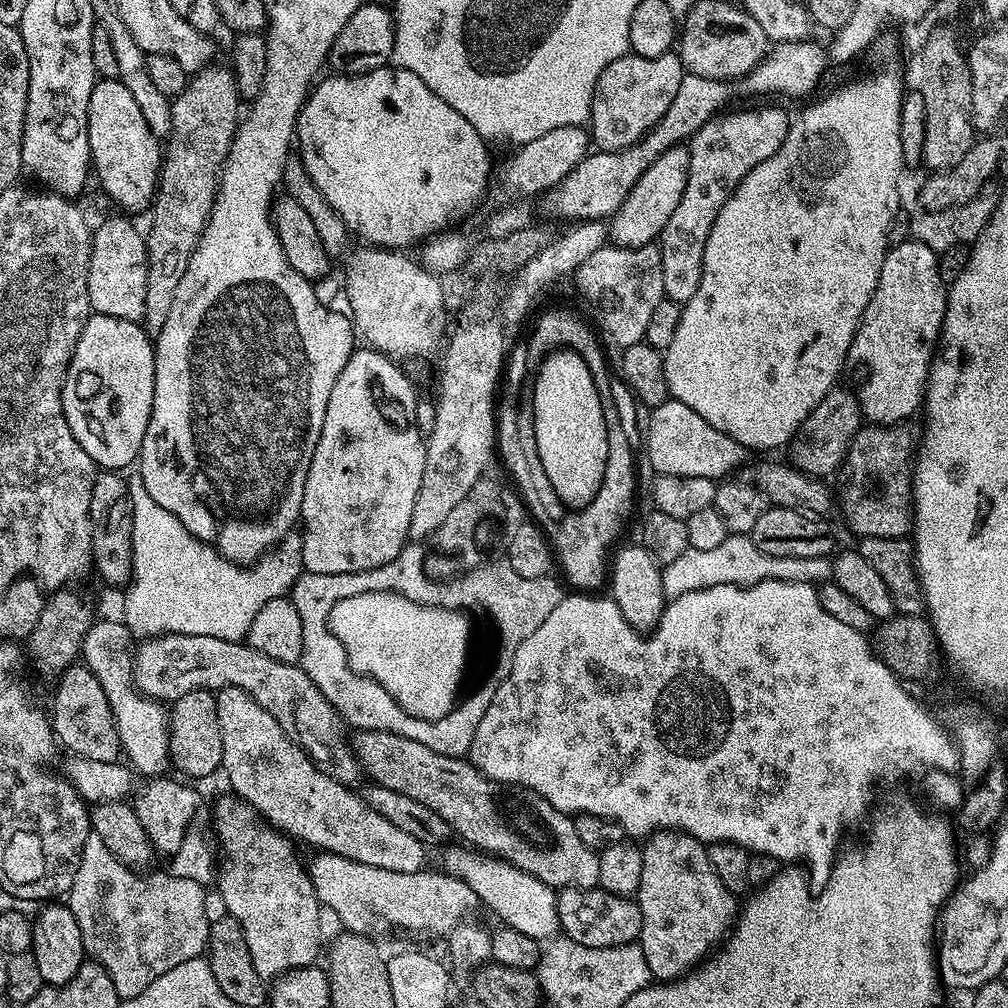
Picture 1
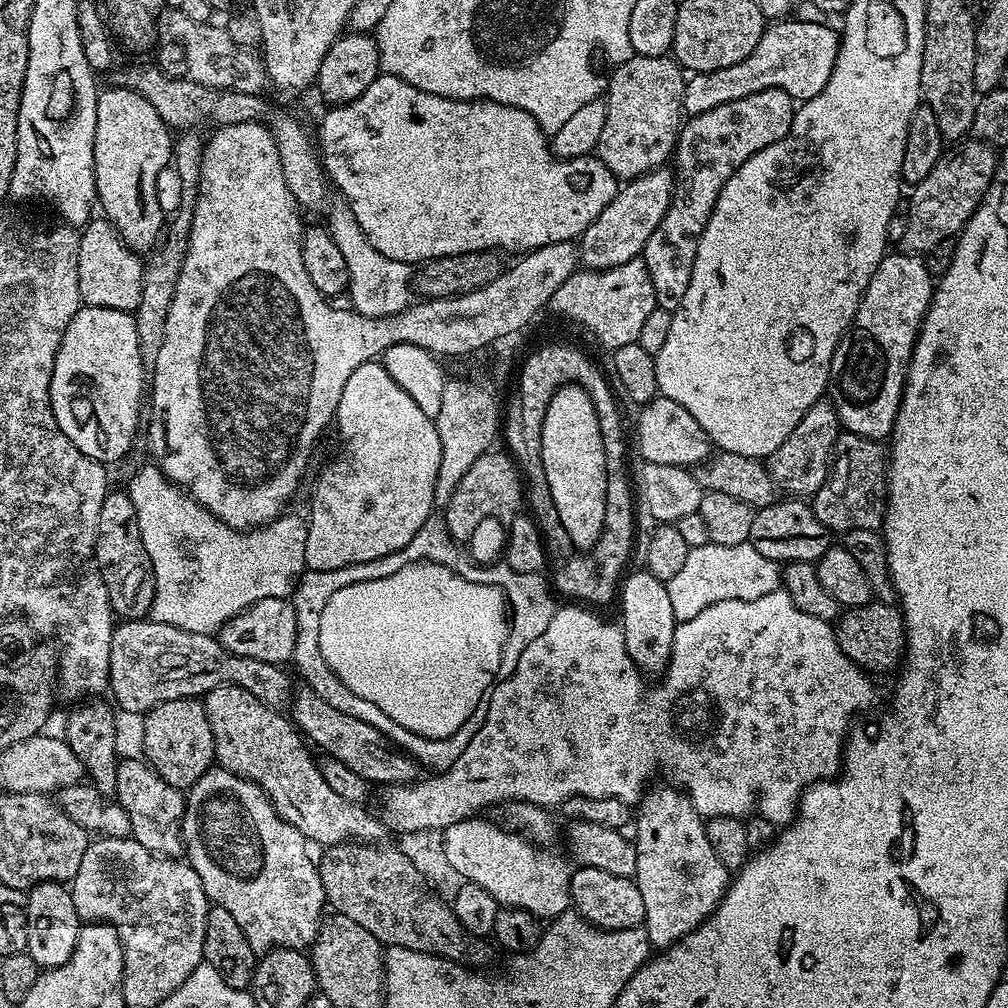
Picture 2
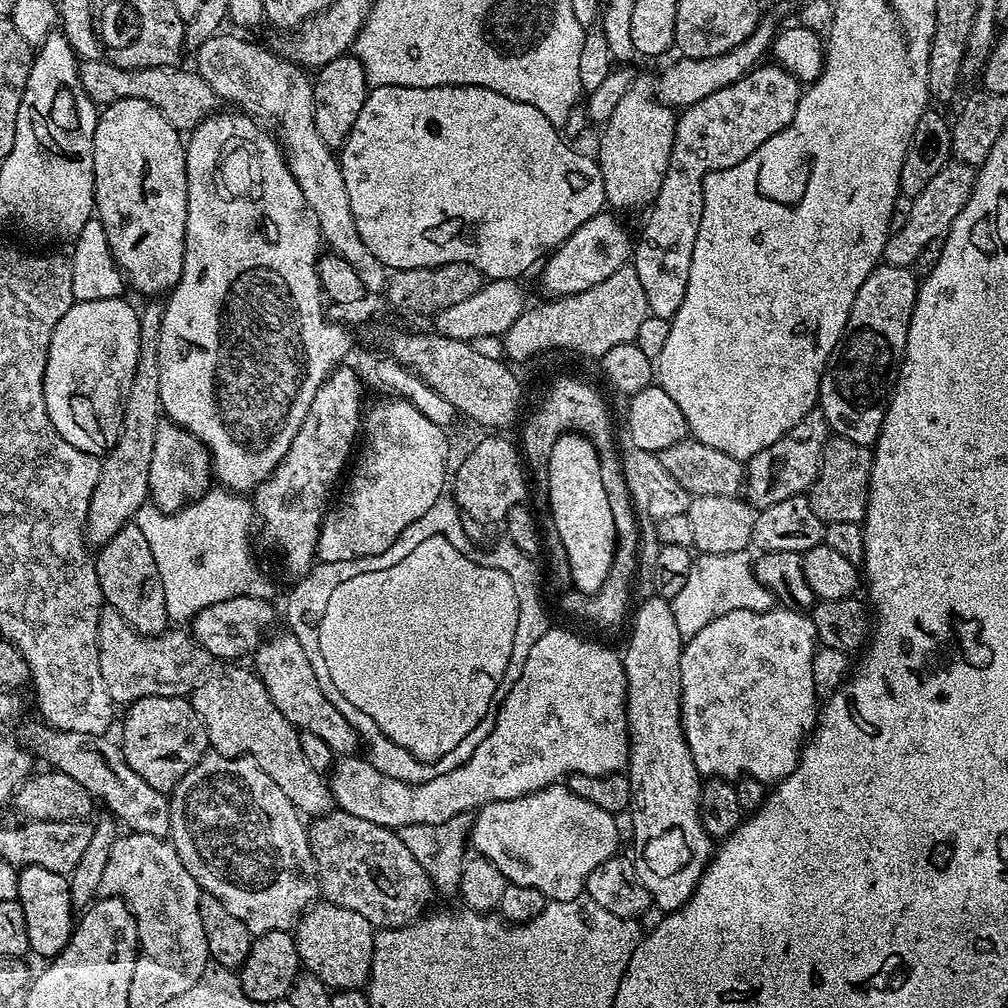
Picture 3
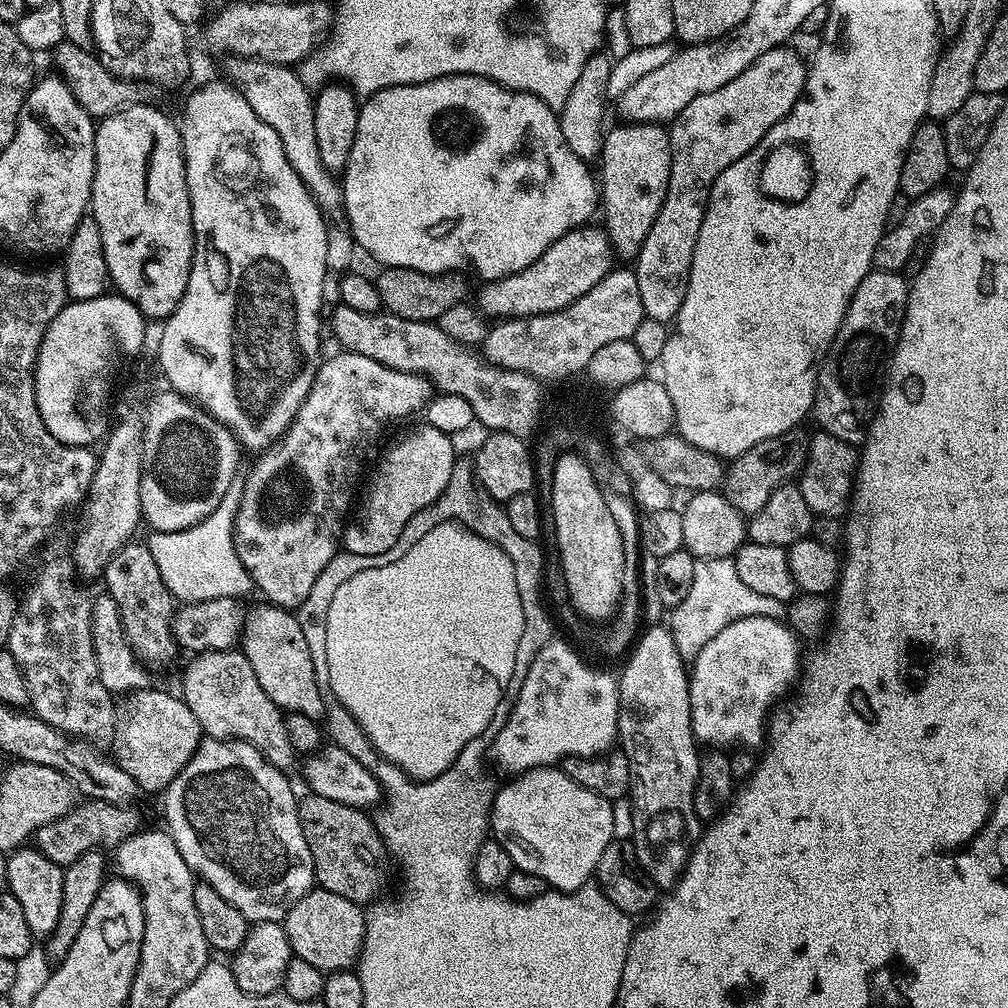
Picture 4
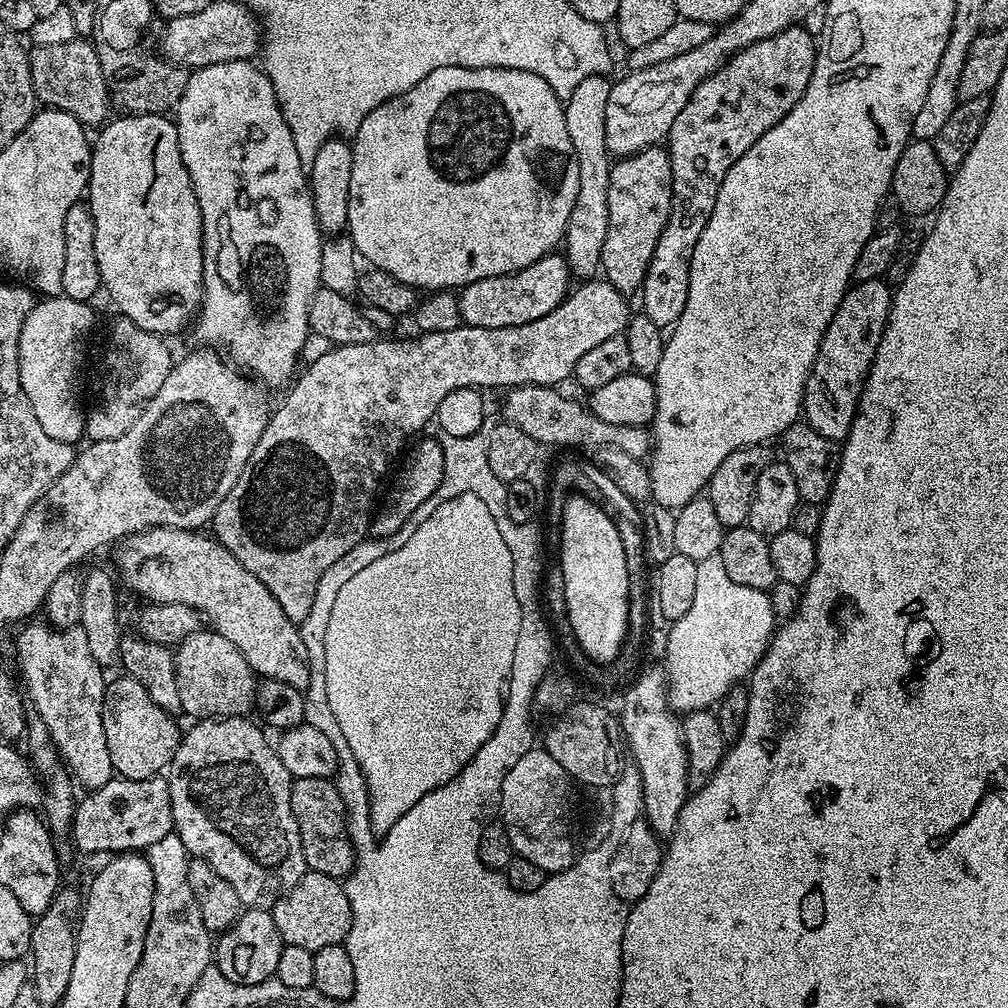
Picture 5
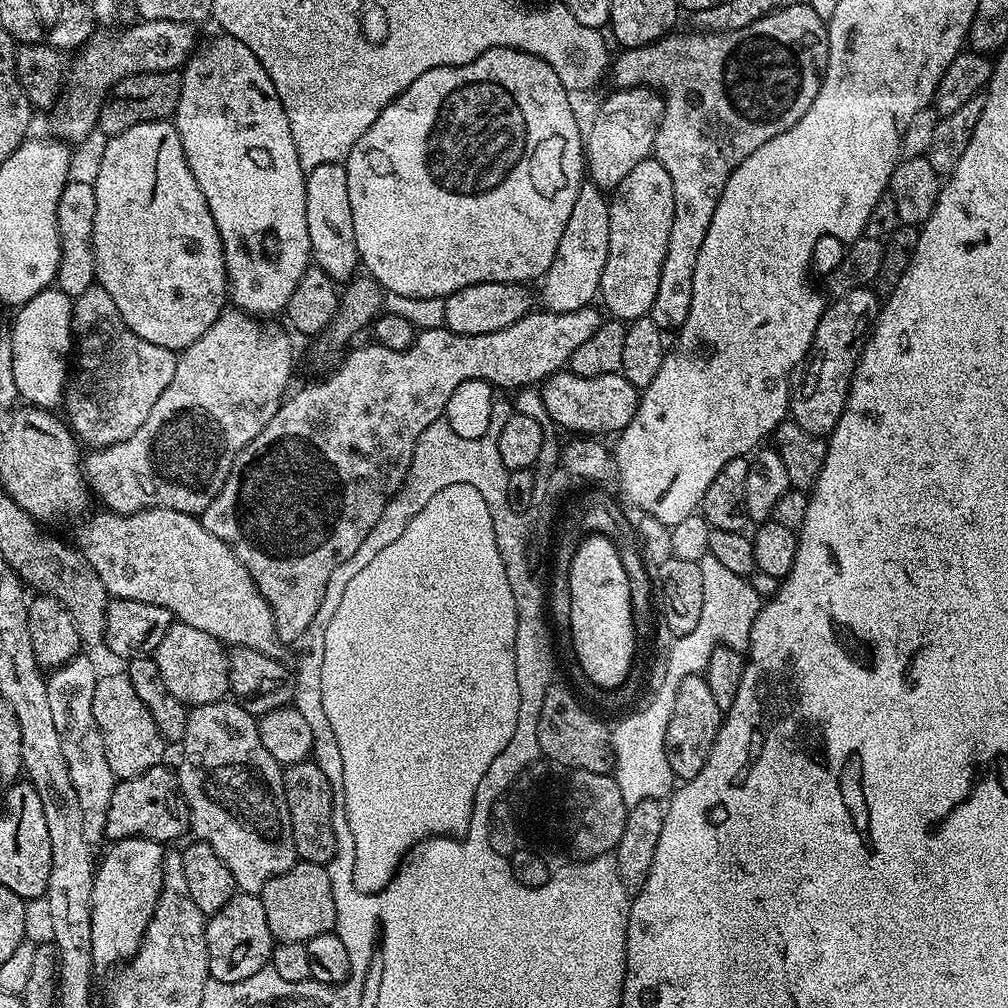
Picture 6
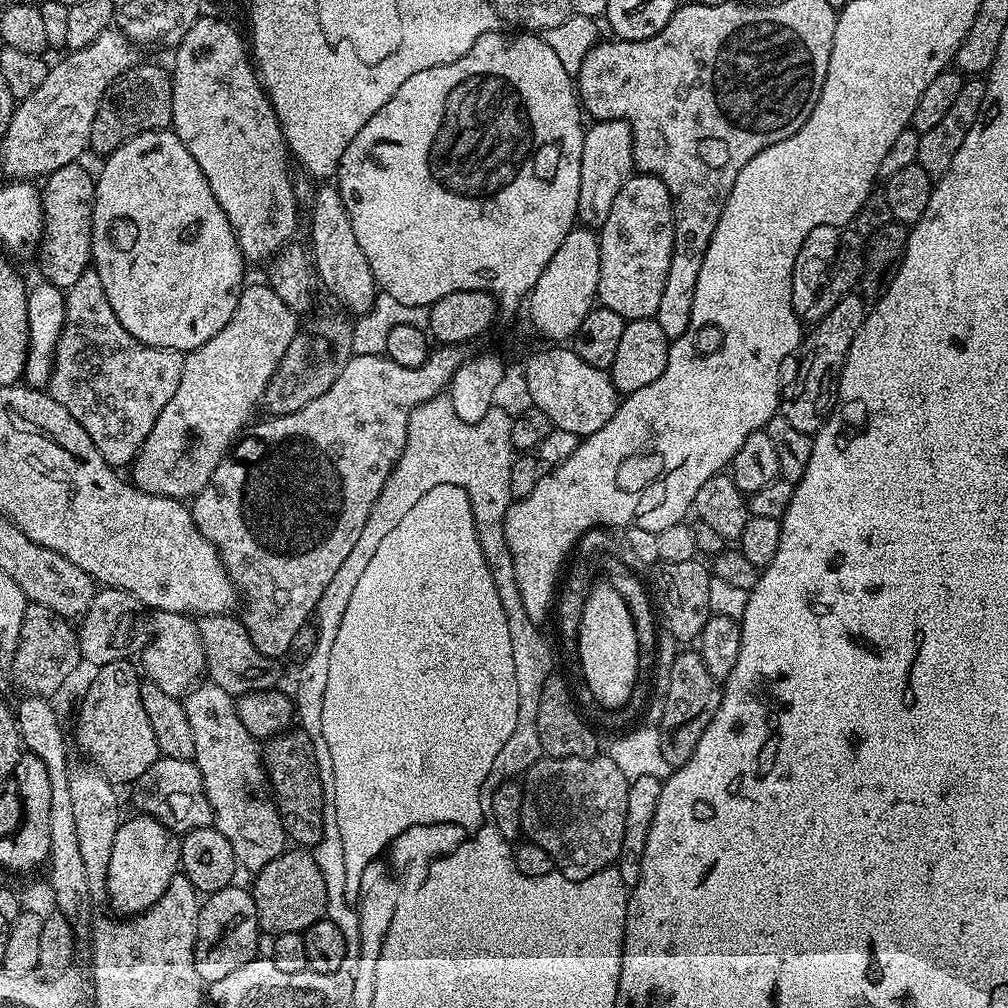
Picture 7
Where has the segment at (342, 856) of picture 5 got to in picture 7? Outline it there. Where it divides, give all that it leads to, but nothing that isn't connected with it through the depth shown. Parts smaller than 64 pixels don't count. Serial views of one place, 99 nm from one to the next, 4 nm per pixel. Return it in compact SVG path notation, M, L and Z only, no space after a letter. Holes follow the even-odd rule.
M289 730L278 736L273 736L262 748L264 770L268 774L268 782L272 785L272 795L276 807L280 809L284 835L293 845L304 850L311 850L318 842L322 842L322 802L324 801L324 787L320 781L318 762L314 762L314 742L311 736L303 730Z

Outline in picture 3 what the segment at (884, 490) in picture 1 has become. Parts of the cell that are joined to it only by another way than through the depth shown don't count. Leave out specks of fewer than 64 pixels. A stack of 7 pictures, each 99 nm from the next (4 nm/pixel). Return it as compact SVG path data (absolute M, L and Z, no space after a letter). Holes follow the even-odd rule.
M829 435L822 450L822 462L816 475L816 481L806 495L814 514L825 525L834 522L854 522L860 524L866 514L868 505L868 483L872 469L872 448L866 444L850 442L850 438Z

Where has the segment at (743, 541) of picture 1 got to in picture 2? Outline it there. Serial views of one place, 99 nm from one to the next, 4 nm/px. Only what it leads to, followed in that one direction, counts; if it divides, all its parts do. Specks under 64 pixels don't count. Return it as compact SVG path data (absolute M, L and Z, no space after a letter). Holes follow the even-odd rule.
M708 543L706 546L688 549L686 562L682 562L682 570L674 574L674 578L667 580L670 606L674 606L677 621L694 618L694 614L702 614L706 606L714 606L718 602L727 600L753 600L762 598L762 594L781 591L782 568L779 563L754 550L752 544L739 544L738 546L722 546L721 544Z

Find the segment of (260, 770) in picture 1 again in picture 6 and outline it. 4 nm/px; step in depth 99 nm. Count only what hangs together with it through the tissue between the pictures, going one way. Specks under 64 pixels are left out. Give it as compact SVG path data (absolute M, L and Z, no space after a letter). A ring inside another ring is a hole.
M173 622L166 630L166 638L158 642L154 659L166 682L166 690L186 706L216 704L230 692L230 656L225 645L215 640L206 630L197 630L189 624Z

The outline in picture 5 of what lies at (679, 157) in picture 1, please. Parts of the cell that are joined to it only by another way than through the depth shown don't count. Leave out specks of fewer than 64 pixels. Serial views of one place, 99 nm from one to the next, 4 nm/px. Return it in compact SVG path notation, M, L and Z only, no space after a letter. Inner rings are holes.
M560 254L543 256L538 262L517 272L494 278L482 278L459 289L460 319L470 326L498 330L506 326L522 326L550 314L567 297L570 291L570 271L565 257Z

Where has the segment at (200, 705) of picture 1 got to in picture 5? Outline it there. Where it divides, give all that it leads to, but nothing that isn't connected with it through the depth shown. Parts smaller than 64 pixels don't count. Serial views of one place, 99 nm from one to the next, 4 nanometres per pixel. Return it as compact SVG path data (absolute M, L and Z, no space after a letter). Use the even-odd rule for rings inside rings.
M120 674L113 684L111 681L104 690L102 726L106 726L106 750L110 750L113 773L125 780L161 775L172 763L182 735L182 728L172 720L134 678Z

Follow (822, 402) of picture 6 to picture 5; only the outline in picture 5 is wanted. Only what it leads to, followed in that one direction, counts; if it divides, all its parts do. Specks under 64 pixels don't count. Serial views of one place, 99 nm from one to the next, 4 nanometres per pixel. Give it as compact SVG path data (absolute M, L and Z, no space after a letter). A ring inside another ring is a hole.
M883 279L853 283L842 302L838 302L838 310L834 310L830 326L826 326L826 334L804 387L802 409L806 423L826 438L842 442L848 436L856 417L856 407L860 405L864 381L888 325L892 294L893 289Z

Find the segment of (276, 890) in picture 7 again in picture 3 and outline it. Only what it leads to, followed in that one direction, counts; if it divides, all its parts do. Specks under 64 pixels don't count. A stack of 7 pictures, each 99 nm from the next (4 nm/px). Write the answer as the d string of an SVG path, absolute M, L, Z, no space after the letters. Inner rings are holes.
M316 902L294 925L296 949L301 965L312 972L330 990L363 989L372 974L374 929L362 914L346 910L346 906Z

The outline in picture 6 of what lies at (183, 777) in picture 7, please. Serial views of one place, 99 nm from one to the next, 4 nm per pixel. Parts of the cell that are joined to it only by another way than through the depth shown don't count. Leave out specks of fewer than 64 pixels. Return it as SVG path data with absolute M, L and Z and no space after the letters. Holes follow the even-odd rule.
M157 766L146 770L146 774L117 783L106 810L104 836L112 842L127 836L145 836L151 840L169 842L178 839L183 832L187 833L189 828L188 805L178 795L173 773L171 776L164 766Z

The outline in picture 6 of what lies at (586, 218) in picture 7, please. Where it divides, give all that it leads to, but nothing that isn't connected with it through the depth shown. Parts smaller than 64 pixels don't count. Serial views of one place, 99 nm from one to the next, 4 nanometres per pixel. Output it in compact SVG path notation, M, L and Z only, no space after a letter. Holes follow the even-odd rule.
M622 88L612 90L612 93L605 98L600 104L600 113L592 120L592 125L587 125L586 135L584 136L584 162L586 165L586 176L589 181L592 181L603 190L611 190L618 186L618 182L622 182L622 178L626 178L626 174L630 174L630 170L634 170L634 166L638 166L638 162L649 159L653 155L652 147L654 146L654 138L658 134L658 126L664 117L664 97L659 91L650 88Z

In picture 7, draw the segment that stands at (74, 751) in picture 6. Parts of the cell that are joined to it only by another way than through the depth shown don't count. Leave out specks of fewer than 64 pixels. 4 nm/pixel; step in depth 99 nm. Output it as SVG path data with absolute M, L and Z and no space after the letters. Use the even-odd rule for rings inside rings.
M73 767L68 774L70 799L74 805L74 826L78 826L78 851L82 853L82 863L86 866L86 878L93 898L105 895L108 882L108 863L112 839L120 828L120 800L116 797L117 789L112 781L106 779L95 767Z

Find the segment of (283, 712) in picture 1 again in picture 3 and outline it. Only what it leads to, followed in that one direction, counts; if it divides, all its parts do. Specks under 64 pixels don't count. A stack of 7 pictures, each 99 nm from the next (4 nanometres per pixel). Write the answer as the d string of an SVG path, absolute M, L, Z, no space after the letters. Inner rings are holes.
M107 606L100 610L98 646L102 682L106 682L106 694L110 694L116 706L127 706L138 698L151 696L187 697L214 664L213 656L187 631L169 630L155 638L140 636L118 610Z

